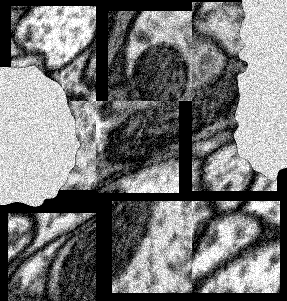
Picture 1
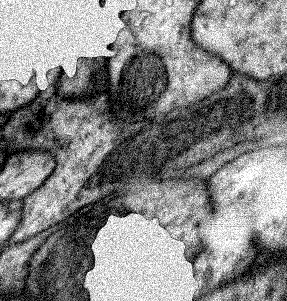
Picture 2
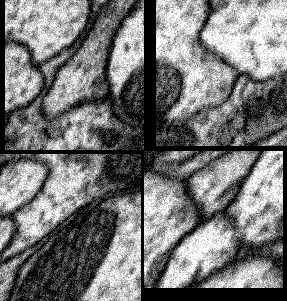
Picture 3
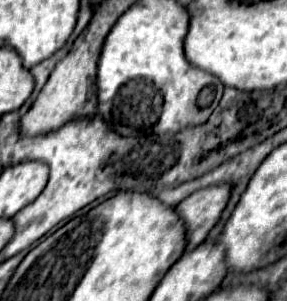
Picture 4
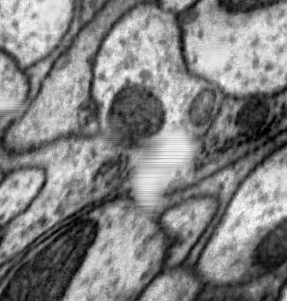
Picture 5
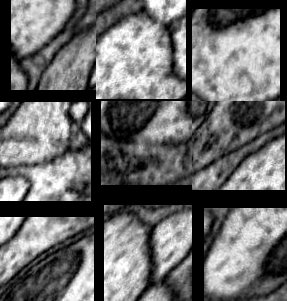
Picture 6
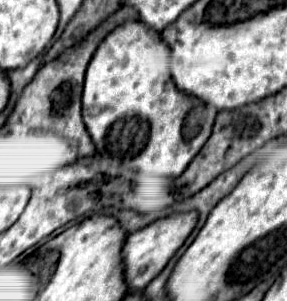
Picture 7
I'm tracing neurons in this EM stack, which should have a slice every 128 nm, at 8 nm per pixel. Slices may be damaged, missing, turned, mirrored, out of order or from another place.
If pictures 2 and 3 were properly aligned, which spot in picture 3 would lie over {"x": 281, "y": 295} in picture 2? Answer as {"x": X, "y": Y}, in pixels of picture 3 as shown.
{"x": 275, "y": 276}

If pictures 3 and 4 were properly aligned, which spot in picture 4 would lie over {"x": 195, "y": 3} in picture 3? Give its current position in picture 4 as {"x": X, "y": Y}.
{"x": 183, "y": 8}

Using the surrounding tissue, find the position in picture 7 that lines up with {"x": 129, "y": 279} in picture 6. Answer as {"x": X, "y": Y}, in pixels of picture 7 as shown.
{"x": 121, "y": 274}

